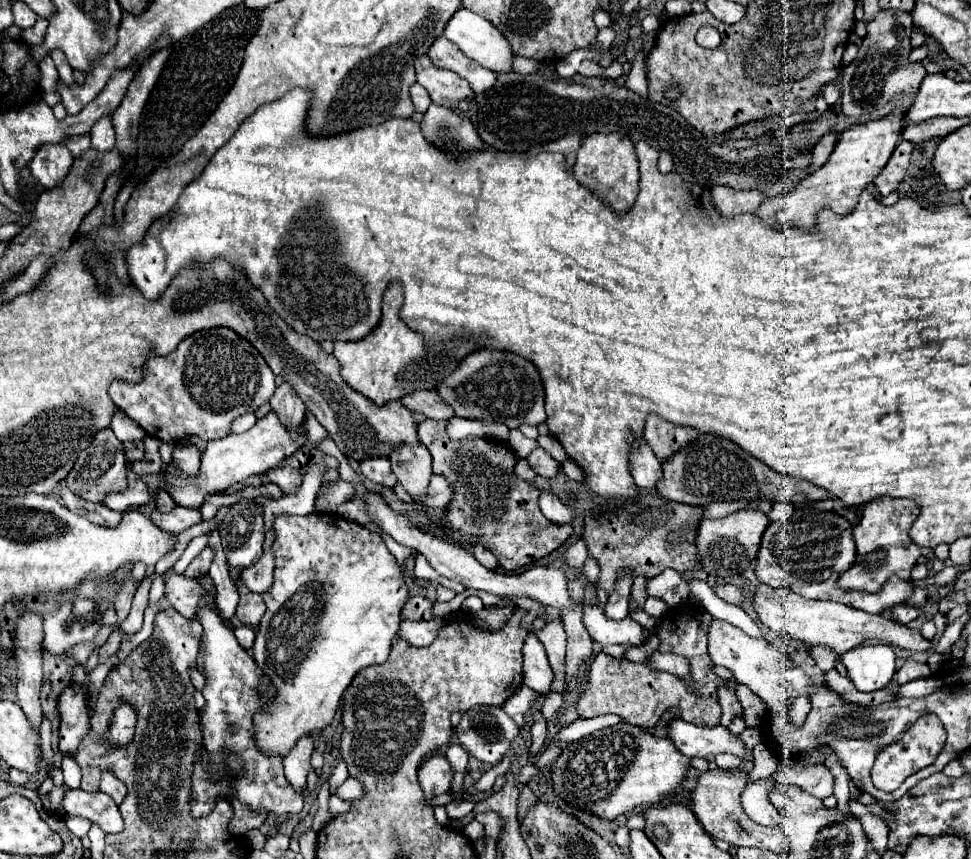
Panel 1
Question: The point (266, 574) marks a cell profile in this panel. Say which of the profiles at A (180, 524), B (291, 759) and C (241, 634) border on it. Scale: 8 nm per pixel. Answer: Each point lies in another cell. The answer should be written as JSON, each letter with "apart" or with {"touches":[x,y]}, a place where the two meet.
{"A":"apart","B":"apart","C":"apart"}

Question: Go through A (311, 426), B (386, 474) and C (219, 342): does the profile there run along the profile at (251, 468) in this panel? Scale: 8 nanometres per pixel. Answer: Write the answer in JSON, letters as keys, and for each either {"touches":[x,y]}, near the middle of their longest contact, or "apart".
{"A":{"touches":[304,433]},"B":"apart","C":{"touches":[213,439]}}

